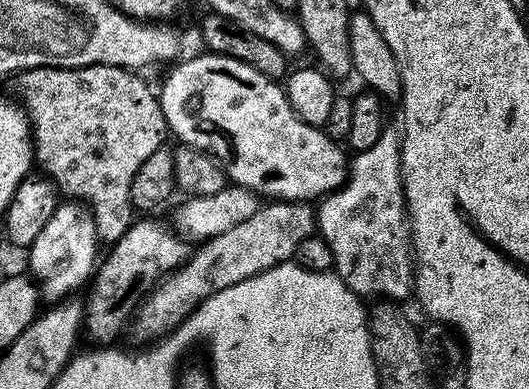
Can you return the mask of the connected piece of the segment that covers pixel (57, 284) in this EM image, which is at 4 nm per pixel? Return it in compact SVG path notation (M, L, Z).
M71 199L57 204L54 215L50 215L38 239L34 239L34 243L26 249L31 276L39 285L40 296L45 302L55 303L71 298L75 289L82 289L89 282L98 264L96 245L96 220L92 218L92 210Z

